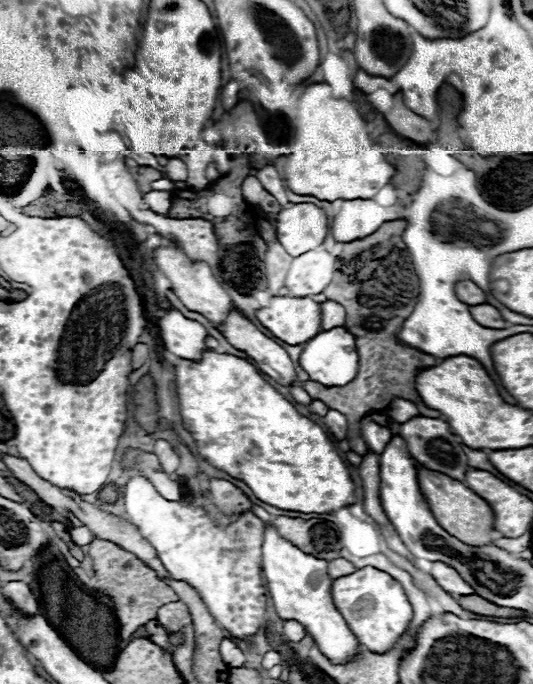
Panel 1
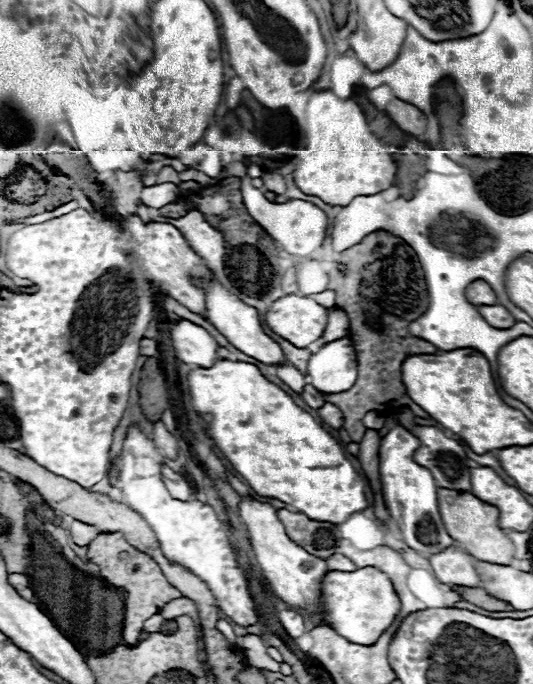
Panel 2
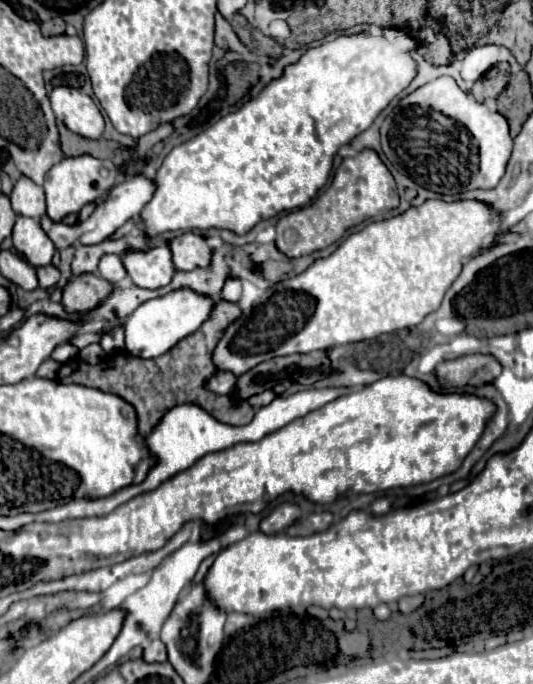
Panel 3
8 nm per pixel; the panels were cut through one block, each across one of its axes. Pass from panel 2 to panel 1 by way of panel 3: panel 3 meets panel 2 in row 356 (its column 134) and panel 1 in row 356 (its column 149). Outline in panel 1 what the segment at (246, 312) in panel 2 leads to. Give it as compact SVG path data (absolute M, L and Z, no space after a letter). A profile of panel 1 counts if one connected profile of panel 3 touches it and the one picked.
M232 308L220 326L224 338L236 348L246 352L260 366L258 370L278 380L284 386L296 382L294 366L286 350L272 338L264 336L238 308Z

